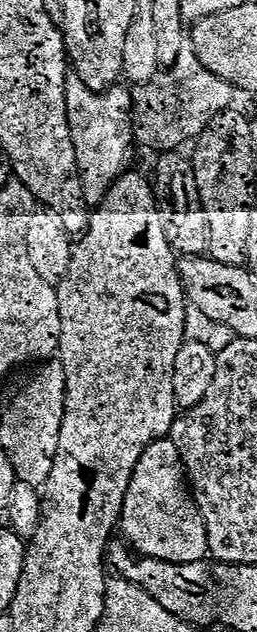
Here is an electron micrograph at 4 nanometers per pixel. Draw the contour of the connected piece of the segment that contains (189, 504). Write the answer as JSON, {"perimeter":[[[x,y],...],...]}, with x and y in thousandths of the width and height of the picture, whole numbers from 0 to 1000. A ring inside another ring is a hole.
{"perimeter":[[[607,695],[521,736],[471,801],[463,840],[537,880],[634,891],[774,891],[813,878],[805,837],[728,769],[700,706],[665,696]]]}

